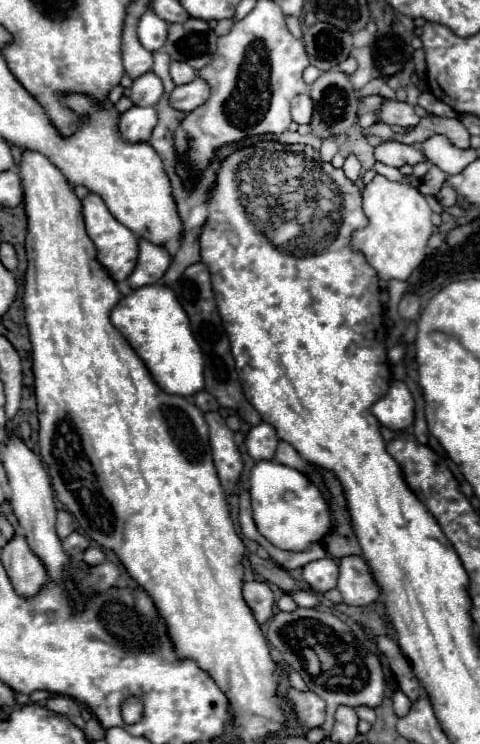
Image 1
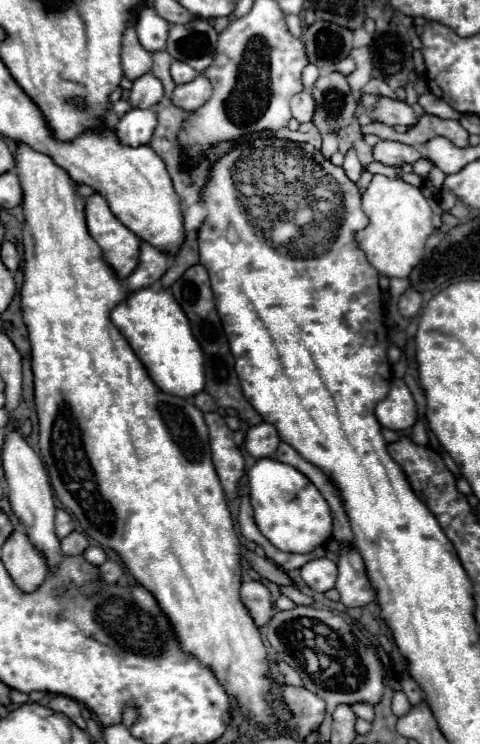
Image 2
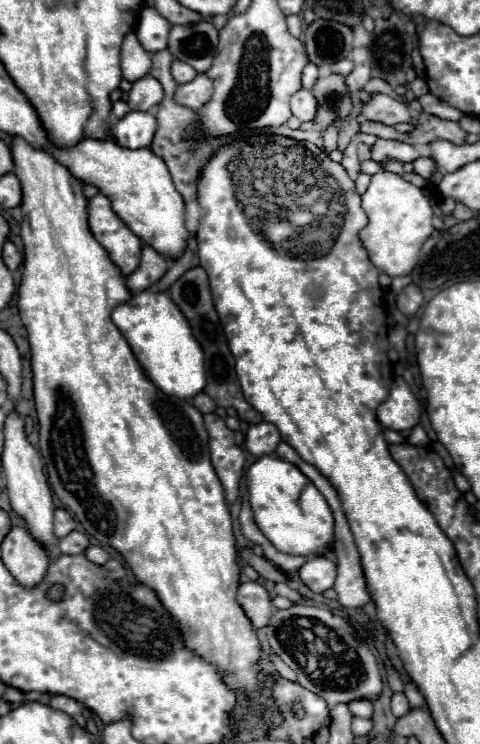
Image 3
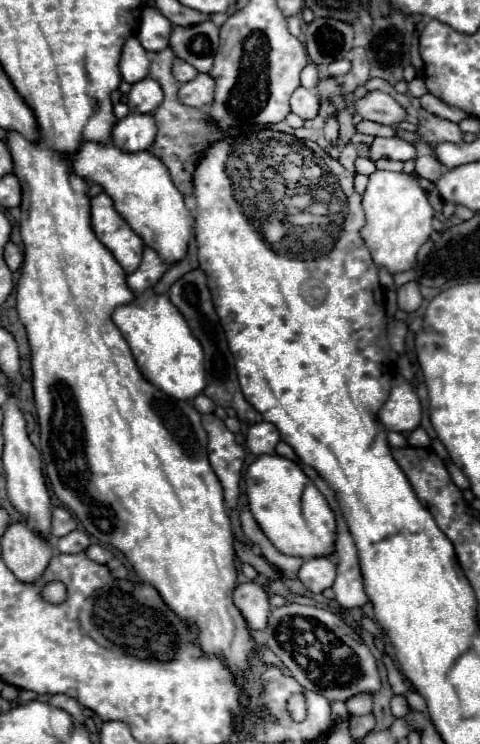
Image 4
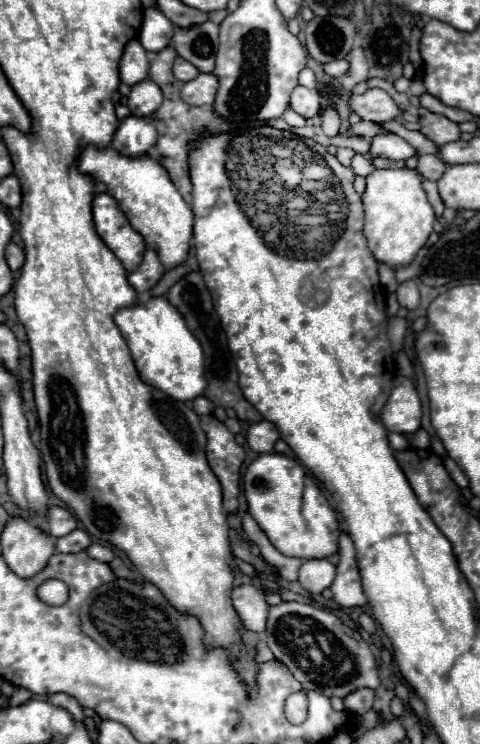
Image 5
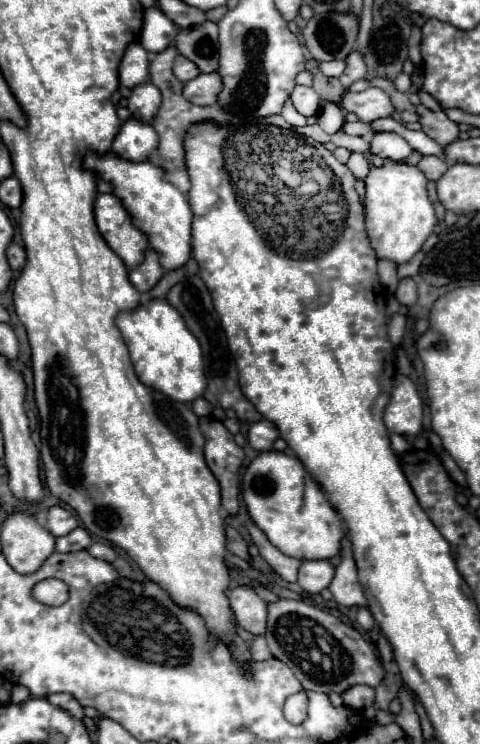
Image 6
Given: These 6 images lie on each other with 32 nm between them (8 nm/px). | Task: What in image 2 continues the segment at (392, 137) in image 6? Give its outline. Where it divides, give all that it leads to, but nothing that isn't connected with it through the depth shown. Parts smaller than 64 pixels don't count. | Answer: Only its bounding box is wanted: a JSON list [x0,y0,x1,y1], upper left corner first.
[374,140,420,164]

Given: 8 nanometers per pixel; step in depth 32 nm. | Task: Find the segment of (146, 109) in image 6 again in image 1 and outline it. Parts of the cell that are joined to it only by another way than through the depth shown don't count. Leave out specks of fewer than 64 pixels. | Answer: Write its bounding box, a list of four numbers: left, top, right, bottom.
[130,72,162,106]

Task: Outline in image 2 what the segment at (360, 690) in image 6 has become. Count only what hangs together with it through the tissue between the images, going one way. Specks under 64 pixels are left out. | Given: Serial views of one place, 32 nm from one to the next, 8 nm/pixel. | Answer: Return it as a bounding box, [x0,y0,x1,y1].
[350,702,374,722]

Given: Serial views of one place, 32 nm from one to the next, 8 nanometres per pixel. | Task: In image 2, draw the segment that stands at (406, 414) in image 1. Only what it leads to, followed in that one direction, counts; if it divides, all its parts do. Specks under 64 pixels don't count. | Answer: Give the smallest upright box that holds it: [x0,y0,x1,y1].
[376,380,418,432]

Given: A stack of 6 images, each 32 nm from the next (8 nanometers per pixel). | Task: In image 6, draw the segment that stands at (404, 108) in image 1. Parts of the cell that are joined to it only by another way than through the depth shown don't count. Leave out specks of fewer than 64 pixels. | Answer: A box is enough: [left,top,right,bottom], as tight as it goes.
[342,88,394,122]

